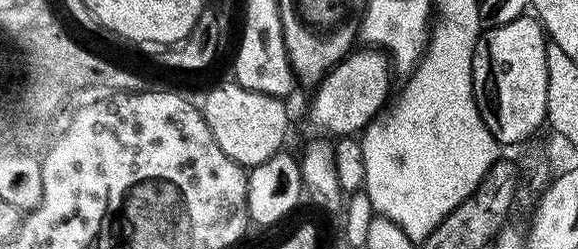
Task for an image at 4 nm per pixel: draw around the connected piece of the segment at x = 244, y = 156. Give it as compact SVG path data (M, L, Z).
M235 80L216 86L205 93L202 109L206 124L218 140L218 148L238 165L251 168L281 153L284 137L288 134L288 110L279 98L242 88Z

